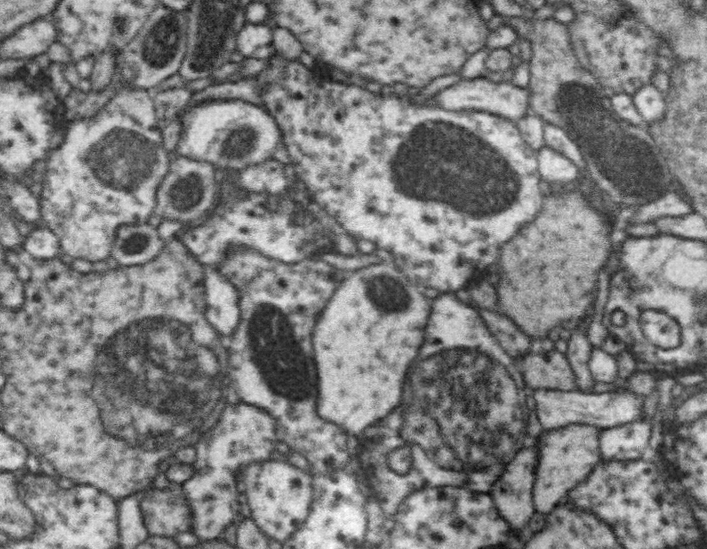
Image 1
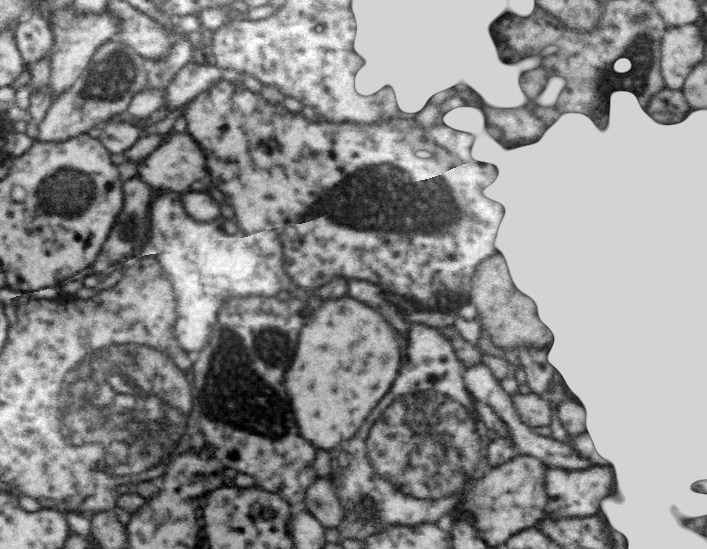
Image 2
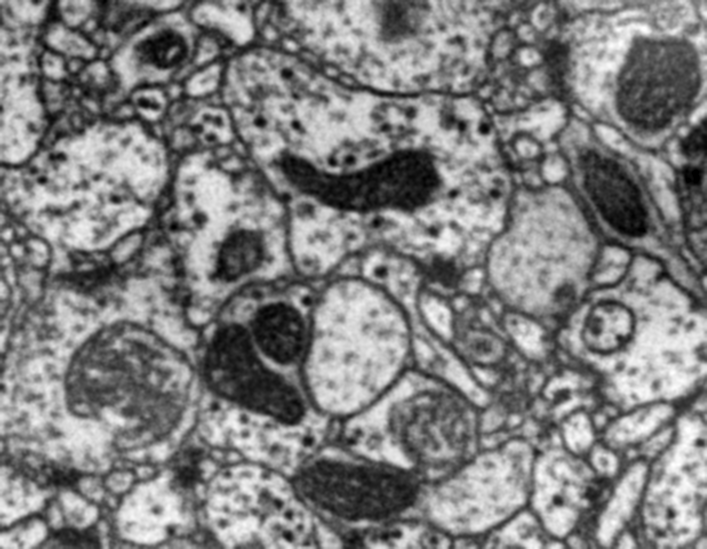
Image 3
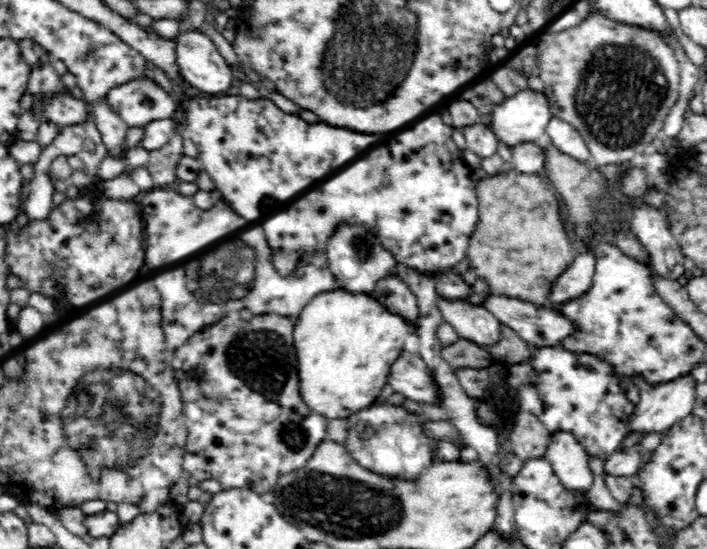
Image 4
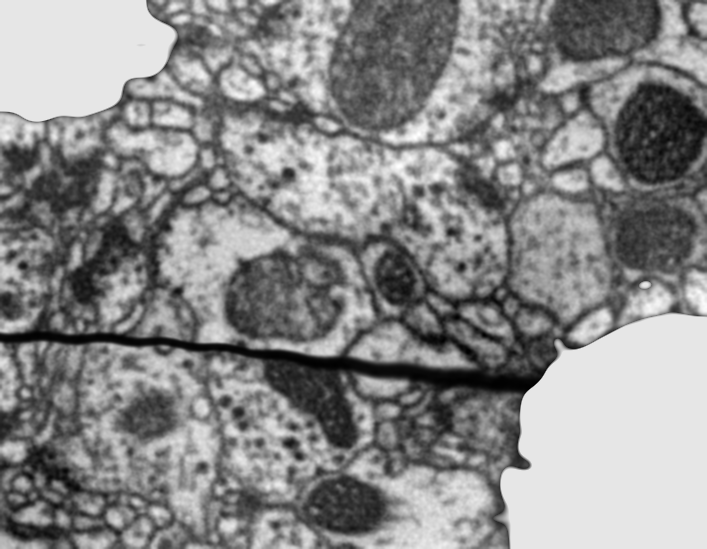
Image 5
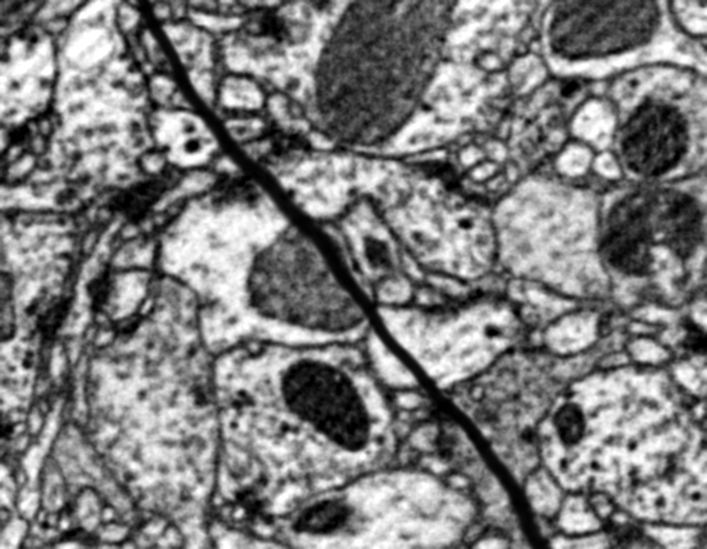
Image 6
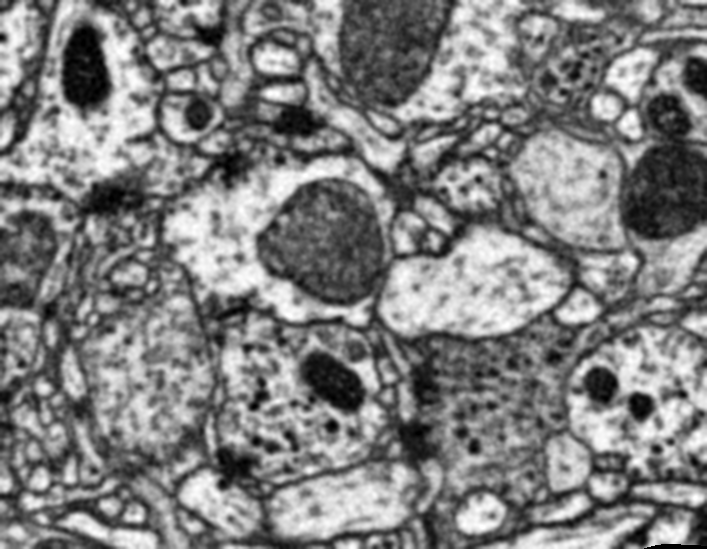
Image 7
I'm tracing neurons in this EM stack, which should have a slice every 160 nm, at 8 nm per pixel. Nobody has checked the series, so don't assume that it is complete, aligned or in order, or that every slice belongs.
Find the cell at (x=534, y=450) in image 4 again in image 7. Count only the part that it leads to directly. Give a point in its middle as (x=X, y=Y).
(x=569, y=463)

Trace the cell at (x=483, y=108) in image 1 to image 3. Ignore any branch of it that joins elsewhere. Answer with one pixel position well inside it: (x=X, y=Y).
(x=546, y=118)

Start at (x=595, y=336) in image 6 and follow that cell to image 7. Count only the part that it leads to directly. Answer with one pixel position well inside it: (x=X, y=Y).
(x=581, y=308)

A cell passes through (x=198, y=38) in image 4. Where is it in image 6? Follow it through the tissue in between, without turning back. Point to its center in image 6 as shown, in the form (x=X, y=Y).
(x=235, y=93)

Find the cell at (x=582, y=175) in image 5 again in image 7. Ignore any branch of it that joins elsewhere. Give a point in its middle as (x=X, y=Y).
(x=607, y=107)

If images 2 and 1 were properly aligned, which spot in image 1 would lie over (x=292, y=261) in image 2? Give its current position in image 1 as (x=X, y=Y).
(x=322, y=233)

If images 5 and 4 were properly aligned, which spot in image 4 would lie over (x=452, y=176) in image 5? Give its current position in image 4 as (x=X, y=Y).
(x=414, y=141)

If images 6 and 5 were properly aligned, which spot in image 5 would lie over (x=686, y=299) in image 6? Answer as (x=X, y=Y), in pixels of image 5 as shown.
(x=689, y=306)

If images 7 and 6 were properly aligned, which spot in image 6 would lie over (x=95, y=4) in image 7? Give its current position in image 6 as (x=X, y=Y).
(x=102, y=29)

